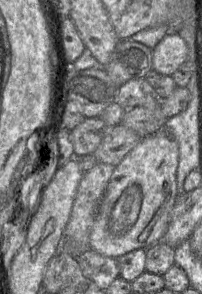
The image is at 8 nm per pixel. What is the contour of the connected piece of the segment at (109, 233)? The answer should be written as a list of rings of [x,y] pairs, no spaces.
[[[164,129],[142,138],[114,169],[91,229],[89,247],[117,258],[162,242],[177,197],[178,161],[178,143]]]

